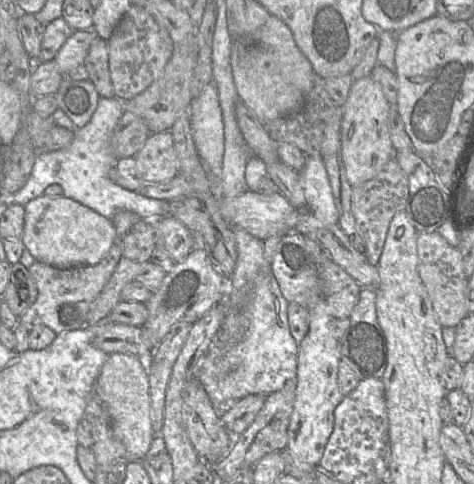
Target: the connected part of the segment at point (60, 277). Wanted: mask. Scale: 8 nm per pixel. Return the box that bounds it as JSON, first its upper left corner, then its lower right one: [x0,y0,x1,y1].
[18,237,122,334]

